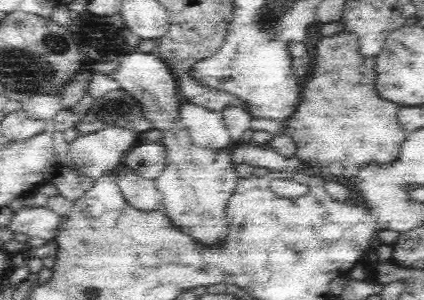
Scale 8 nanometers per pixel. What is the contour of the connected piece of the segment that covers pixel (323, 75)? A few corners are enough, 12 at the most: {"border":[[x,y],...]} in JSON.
{"border":[[324,36],[282,130],[338,177],[408,135],[356,36]]}

